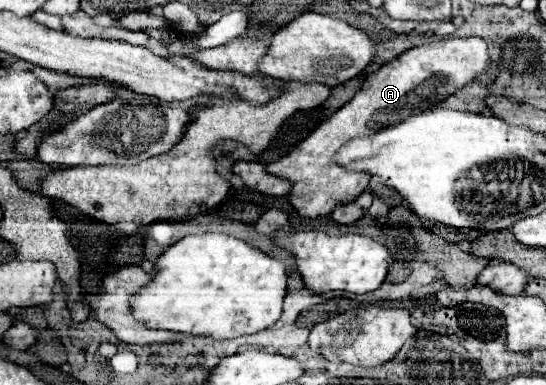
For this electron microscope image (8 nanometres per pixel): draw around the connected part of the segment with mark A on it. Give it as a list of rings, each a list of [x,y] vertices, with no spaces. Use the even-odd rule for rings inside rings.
[[[477,36],[449,38],[409,48],[389,64],[381,66],[375,74],[371,74],[351,102],[347,102],[331,118],[327,118],[291,154],[269,164],[267,172],[293,182],[289,198],[301,216],[327,216],[337,204],[361,196],[371,178],[367,172],[347,172],[343,166],[335,164],[335,154],[343,144],[357,136],[375,134],[385,126],[397,124],[433,106],[439,106],[447,96],[465,88],[477,76],[481,76],[487,70],[489,62],[487,42]]]

